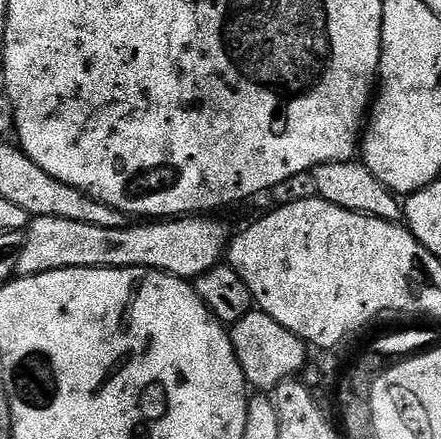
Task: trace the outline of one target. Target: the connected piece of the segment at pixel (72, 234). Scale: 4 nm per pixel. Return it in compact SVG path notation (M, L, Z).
M188 214L182 218L131 222L125 228L110 228L37 216L25 229L21 258L17 258L17 273L19 276L36 276L62 268L152 268L191 282L220 263L227 250L229 231L225 225L211 219L215 218Z

